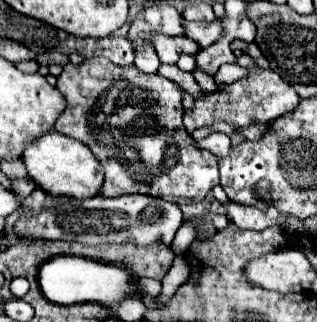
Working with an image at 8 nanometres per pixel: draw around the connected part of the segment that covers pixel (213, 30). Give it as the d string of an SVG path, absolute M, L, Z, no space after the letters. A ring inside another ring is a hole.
M184 20L182 26L186 28L186 36L194 38L200 48L214 44L224 34L224 28L218 20L214 20L214 22L188 22L188 20Z

